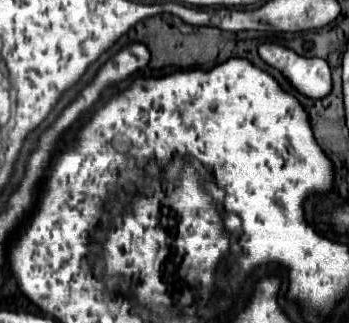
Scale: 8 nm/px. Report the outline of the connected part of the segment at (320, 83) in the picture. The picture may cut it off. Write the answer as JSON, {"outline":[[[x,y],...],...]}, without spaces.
{"outline":[[[279,44],[259,46],[259,56],[265,64],[279,70],[299,94],[311,100],[331,94],[331,70],[323,58],[305,58]]]}

